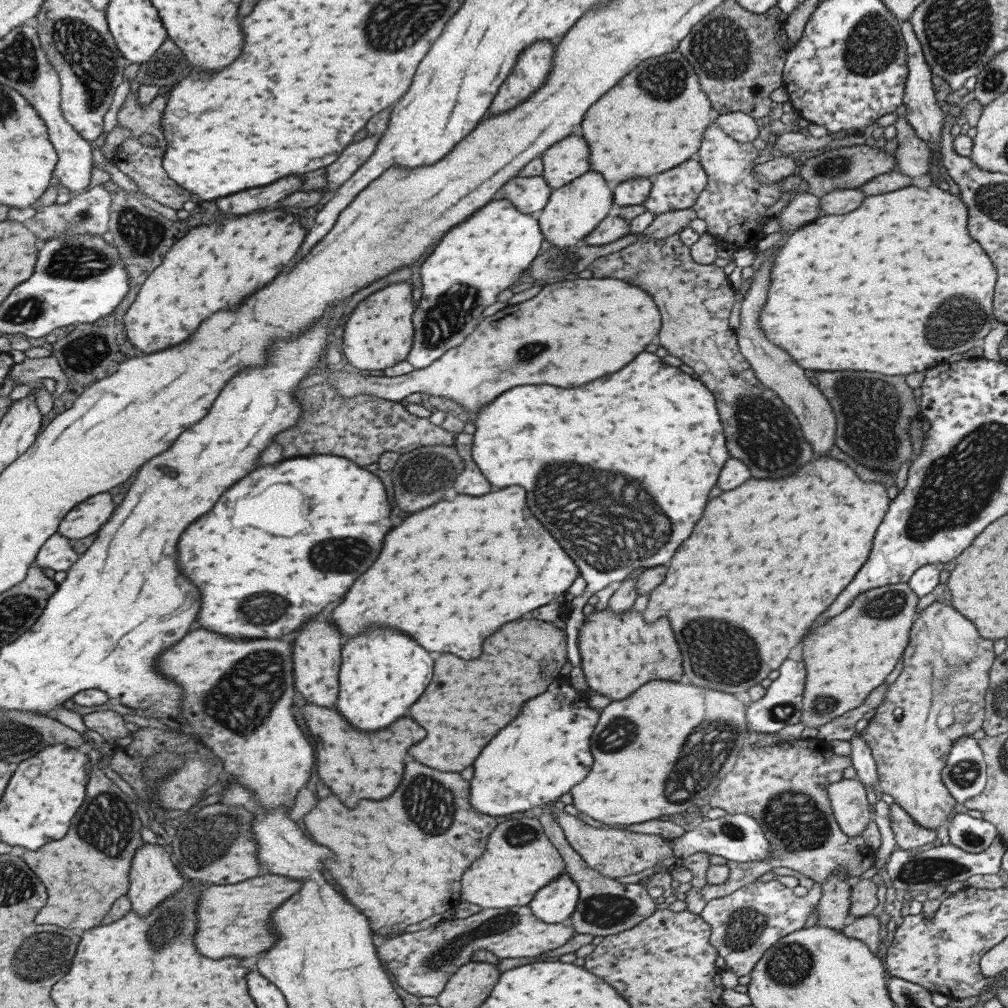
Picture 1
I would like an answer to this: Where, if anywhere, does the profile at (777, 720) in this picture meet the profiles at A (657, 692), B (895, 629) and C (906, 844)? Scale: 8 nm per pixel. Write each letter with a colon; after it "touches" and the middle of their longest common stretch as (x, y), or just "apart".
A: touches (744, 721)
B: touches (800, 699)
C: apart

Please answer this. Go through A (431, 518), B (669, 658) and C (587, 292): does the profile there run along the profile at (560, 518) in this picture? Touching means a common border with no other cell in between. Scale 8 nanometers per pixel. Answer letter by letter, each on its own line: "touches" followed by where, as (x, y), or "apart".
A: touches (541, 523)
B: touches (578, 652)
C: touches (558, 386)

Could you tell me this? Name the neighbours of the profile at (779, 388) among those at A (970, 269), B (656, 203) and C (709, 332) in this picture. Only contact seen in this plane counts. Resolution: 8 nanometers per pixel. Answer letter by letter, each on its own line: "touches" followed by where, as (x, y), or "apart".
A: touches (763, 330)
B: apart
C: touches (774, 393)

